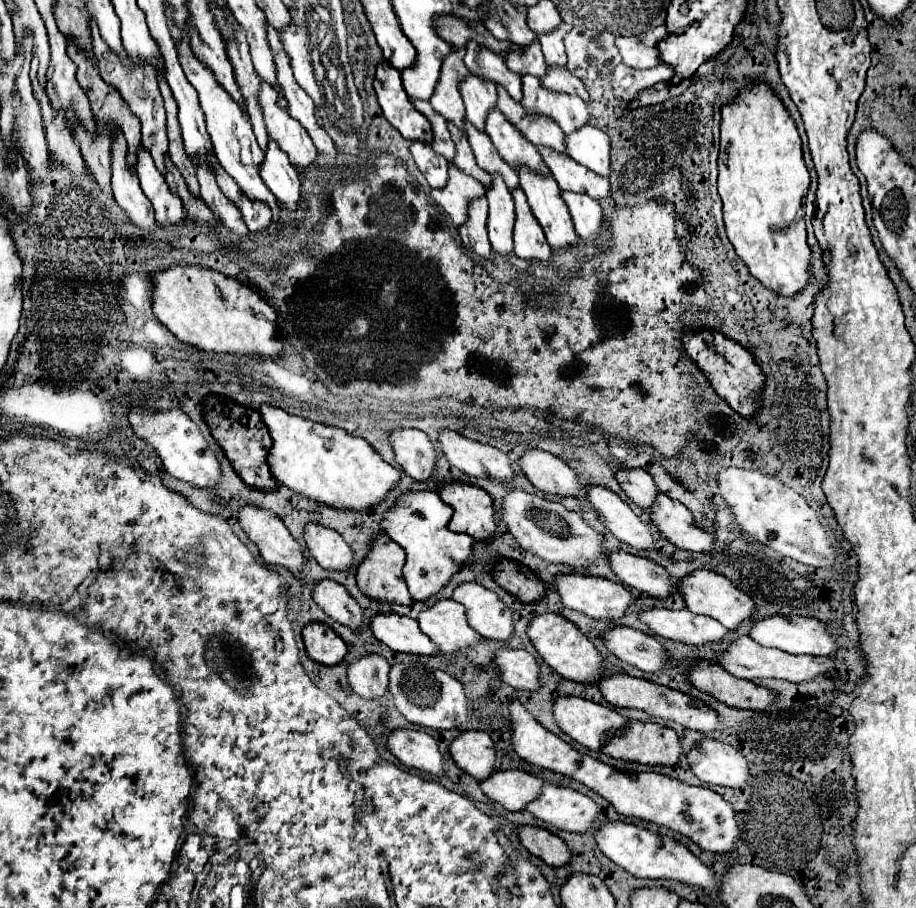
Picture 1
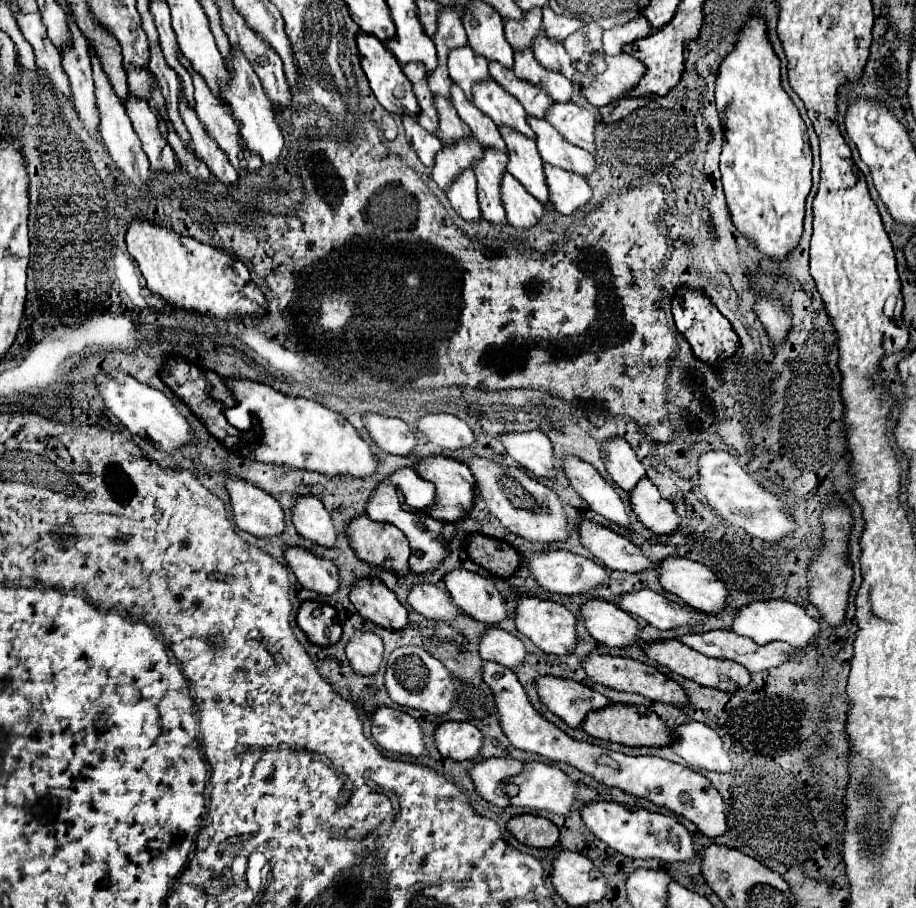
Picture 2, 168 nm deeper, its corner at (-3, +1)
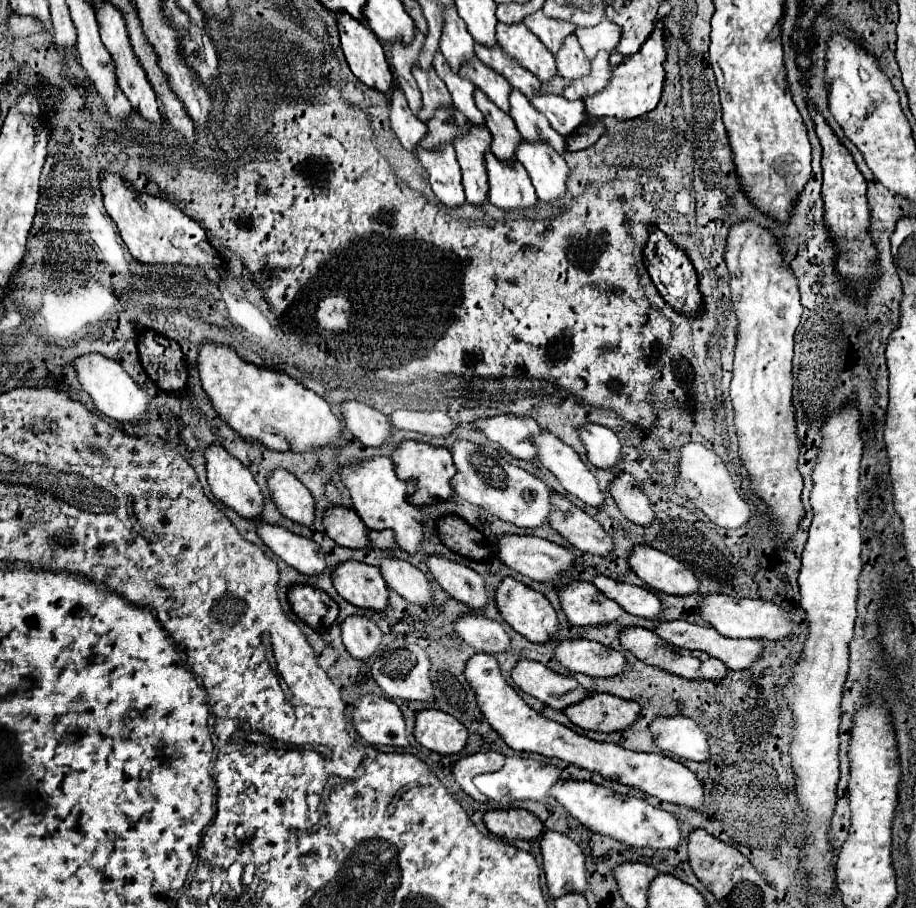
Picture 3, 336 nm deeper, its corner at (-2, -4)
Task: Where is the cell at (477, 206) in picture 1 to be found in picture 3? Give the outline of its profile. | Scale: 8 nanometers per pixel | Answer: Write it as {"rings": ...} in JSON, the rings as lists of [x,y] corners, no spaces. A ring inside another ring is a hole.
{"rings":[[[444,145],[436,151],[426,151],[418,147],[414,155],[420,159],[422,167],[428,171],[432,191],[450,209],[462,207],[466,203],[464,185],[462,185],[462,171],[456,161],[456,153],[452,145]]]}

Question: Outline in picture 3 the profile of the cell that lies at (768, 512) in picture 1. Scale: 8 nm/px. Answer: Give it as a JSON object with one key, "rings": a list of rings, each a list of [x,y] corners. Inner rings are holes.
{"rings":[[[688,443],[682,447],[682,451],[680,451],[680,477],[678,477],[676,489],[682,497],[694,501],[694,505],[698,509],[702,509],[704,515],[710,521],[714,521],[718,527],[740,529],[752,517],[752,505],[740,497],[738,489],[734,487],[734,477],[728,473],[722,459],[712,449],[706,449],[704,445]]]}

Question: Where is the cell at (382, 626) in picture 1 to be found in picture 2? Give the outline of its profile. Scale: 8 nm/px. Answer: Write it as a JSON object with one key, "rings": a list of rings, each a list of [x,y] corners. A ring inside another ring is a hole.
{"rings":[[[377,578],[357,580],[351,586],[349,600],[365,620],[389,630],[401,630],[407,626],[407,608]]]}

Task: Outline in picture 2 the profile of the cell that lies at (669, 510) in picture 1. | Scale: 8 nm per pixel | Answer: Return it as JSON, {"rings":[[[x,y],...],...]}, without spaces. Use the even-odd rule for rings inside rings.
{"rings":[[[649,478],[637,482],[635,490],[629,490],[629,502],[637,520],[651,532],[669,534],[677,530],[679,526],[677,512],[673,510],[669,500],[661,498],[659,490],[655,488],[655,484],[651,484]]]}

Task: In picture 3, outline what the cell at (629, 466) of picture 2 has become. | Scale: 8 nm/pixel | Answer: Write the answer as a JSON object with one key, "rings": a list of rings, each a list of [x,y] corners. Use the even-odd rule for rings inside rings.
{"rings":[[[586,423],[578,433],[594,467],[618,469],[622,461],[622,445],[612,429],[596,423]]]}

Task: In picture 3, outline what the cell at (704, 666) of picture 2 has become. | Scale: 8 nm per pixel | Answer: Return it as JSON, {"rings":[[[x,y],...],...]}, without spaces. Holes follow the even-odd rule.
{"rings":[[[628,627],[620,633],[620,643],[624,649],[628,649],[632,655],[636,655],[640,661],[648,663],[648,665],[654,665],[654,667],[660,667],[668,673],[674,673],[674,675],[680,675],[684,679],[710,679],[710,681],[722,681],[726,675],[728,675],[728,667],[720,661],[720,659],[714,659],[702,651],[688,651],[688,649],[680,649],[680,647],[674,647],[670,643],[666,643],[664,639],[660,639],[656,633],[648,631],[648,629],[642,629],[642,627]]]}

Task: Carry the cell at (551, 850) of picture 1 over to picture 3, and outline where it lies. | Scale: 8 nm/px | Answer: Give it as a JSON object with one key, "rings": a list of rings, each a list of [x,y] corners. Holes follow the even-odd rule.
{"rings":[[[524,809],[510,811],[488,811],[484,815],[484,823],[490,833],[496,833],[502,839],[538,839],[544,835],[544,823]]]}

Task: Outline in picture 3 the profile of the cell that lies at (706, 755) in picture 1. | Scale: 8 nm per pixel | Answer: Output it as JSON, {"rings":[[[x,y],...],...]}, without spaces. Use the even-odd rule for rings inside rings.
{"rings":[[[684,715],[656,717],[650,725],[654,743],[660,751],[676,755],[686,761],[708,761],[708,735],[694,723],[694,719]]]}

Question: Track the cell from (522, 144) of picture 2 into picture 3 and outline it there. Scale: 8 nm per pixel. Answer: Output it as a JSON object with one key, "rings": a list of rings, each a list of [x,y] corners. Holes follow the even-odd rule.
{"rings":[[[476,89],[476,103],[478,109],[486,115],[486,127],[492,133],[492,153],[506,165],[516,163],[516,149],[522,143],[522,135],[518,135],[518,129],[510,115],[498,111],[494,103],[490,103],[478,89]]]}

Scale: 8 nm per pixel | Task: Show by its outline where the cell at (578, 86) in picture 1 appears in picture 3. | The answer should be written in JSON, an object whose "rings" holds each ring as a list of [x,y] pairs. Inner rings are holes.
{"rings":[[[536,11],[534,15],[528,15],[524,19],[524,25],[546,45],[546,49],[550,53],[558,53],[564,39],[574,33],[574,25],[572,23],[562,23],[562,21],[554,21],[554,19],[546,19],[542,15],[542,11]]]}

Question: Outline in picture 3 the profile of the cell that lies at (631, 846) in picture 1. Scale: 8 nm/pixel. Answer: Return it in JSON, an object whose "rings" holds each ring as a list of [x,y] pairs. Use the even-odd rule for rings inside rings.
{"rings":[[[568,781],[554,787],[554,799],[564,805],[564,809],[578,819],[592,833],[612,837],[628,847],[650,847],[650,849],[676,849],[680,845],[680,829],[674,815],[660,807],[652,807],[642,799],[624,797],[612,793],[610,789],[598,787],[590,781]]]}

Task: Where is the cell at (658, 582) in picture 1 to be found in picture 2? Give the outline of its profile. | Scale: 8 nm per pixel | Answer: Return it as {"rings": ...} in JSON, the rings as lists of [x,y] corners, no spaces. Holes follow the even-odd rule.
{"rings":[[[579,520],[579,540],[583,548],[587,548],[593,554],[593,558],[603,560],[605,566],[611,570],[643,572],[651,566],[651,560],[647,560],[643,552],[637,546],[633,546],[625,536],[593,520]]]}

